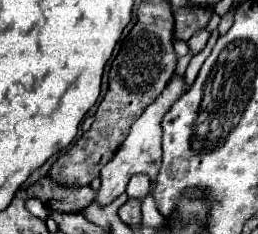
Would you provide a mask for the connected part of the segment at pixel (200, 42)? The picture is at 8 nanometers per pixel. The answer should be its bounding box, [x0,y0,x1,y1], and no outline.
[188,29,210,55]

